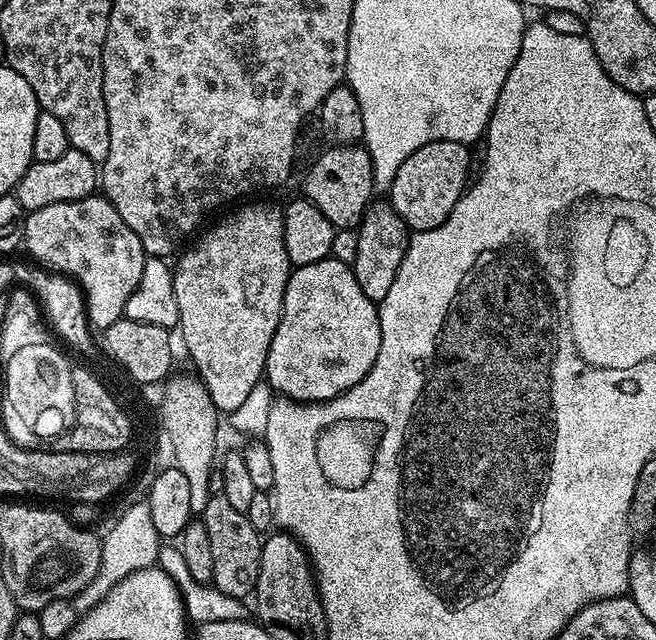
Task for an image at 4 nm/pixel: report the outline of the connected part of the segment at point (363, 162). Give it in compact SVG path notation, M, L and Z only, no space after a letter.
M356 144L326 148L328 149L309 166L308 173L304 176L303 195L311 204L318 206L322 214L326 214L326 222L330 222L333 228L355 229L370 207L370 201L373 199L371 196L374 196L370 154L364 147Z

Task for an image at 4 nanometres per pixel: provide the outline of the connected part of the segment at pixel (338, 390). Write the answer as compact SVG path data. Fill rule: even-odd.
M331 258L310 262L289 275L278 330L274 330L274 342L270 342L264 367L266 384L268 380L269 386L280 392L276 394L301 404L333 400L366 378L381 346L380 309L377 301L362 294L362 286L358 286L358 278L352 273L352 265Z

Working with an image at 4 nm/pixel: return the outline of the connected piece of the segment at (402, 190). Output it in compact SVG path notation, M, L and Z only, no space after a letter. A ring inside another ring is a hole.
M439 140L422 146L422 150L414 150L414 154L410 154L410 158L398 166L398 174L394 174L394 182L388 187L386 196L409 230L434 230L442 226L446 218L450 218L454 206L470 184L468 167L472 160L468 152L470 148L467 144Z

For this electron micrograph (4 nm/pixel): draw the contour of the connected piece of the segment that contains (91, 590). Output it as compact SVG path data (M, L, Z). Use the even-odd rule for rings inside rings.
M146 502L129 503L128 509L112 524L112 529L102 536L102 562L98 574L91 584L74 598L77 613L84 614L87 608L101 603L112 591L115 584L121 584L128 577L143 573L153 567L159 558L162 537L154 530L154 521L150 515L150 506Z

